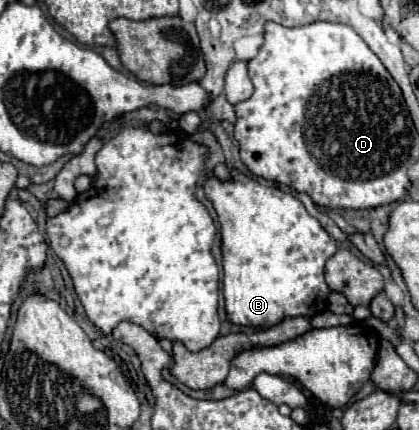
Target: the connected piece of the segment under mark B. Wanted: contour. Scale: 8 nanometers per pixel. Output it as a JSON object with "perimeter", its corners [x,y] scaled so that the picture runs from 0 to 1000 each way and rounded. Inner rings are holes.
{"perimeter":[[[551,400],[551,423],[523,423],[504,409],[489,423],[489,451],[508,470],[523,516],[527,516],[527,558],[532,558],[532,688],[542,740],[556,753],[647,763],[680,740],[733,735],[747,740],[780,716],[785,665],[776,656],[776,609],[804,586],[804,563],[780,544],[780,535],[737,502],[728,479],[652,428],[630,428],[580,409],[575,400]]]}

